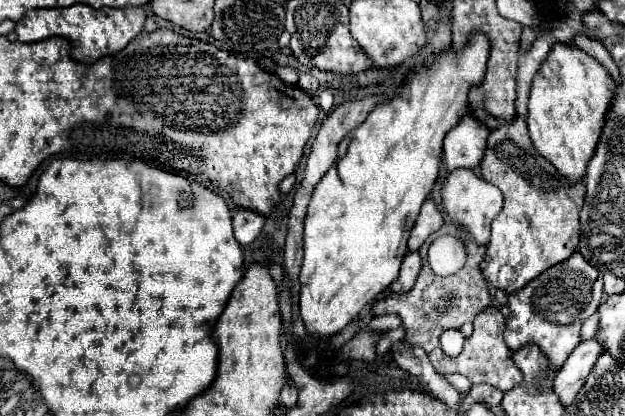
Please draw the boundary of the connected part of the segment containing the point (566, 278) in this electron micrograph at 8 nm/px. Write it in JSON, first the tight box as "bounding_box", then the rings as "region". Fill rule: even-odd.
{"bounding_box":[505,251,603,391],"region":[[[575,251],[567,261],[553,265],[543,271],[539,277],[529,281],[523,289],[507,295],[509,317],[505,323],[505,345],[511,351],[521,349],[527,343],[535,343],[545,355],[549,369],[541,379],[539,391],[553,391],[551,383],[555,379],[555,371],[565,363],[569,353],[581,341],[581,325],[587,317],[591,317],[603,299],[603,277],[591,267],[579,251]]]}

